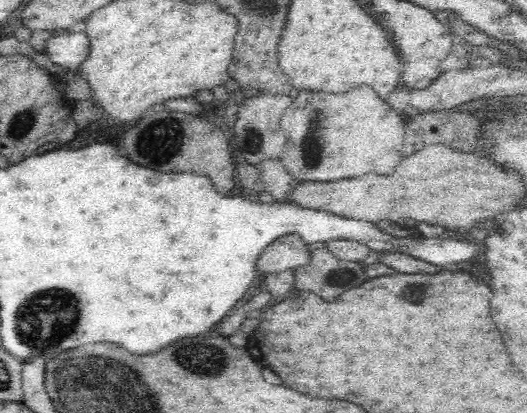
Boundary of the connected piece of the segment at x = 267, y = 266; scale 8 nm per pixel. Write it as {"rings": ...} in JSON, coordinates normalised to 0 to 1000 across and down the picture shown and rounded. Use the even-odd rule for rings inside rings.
{"rings":[[[565,564],[529,571],[490,620],[488,654],[493,654],[497,663],[509,663],[584,639],[594,610],[584,588]]]}

